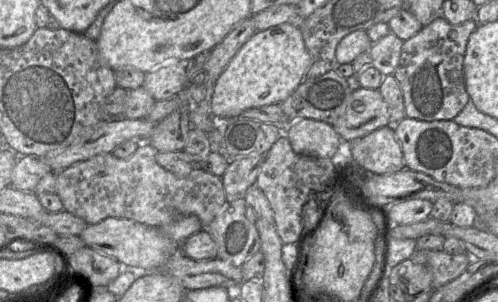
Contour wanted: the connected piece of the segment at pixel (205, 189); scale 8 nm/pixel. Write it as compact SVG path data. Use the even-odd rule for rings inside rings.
M143 142L128 159L119 159L112 153L103 153L55 173L57 178L56 193L63 203L63 210L83 219L88 225L114 217L162 227L181 217L196 215L203 228L206 228L226 203L221 177L208 173L199 167L196 167L186 177L177 177L156 162L157 153L158 151L152 145Z

